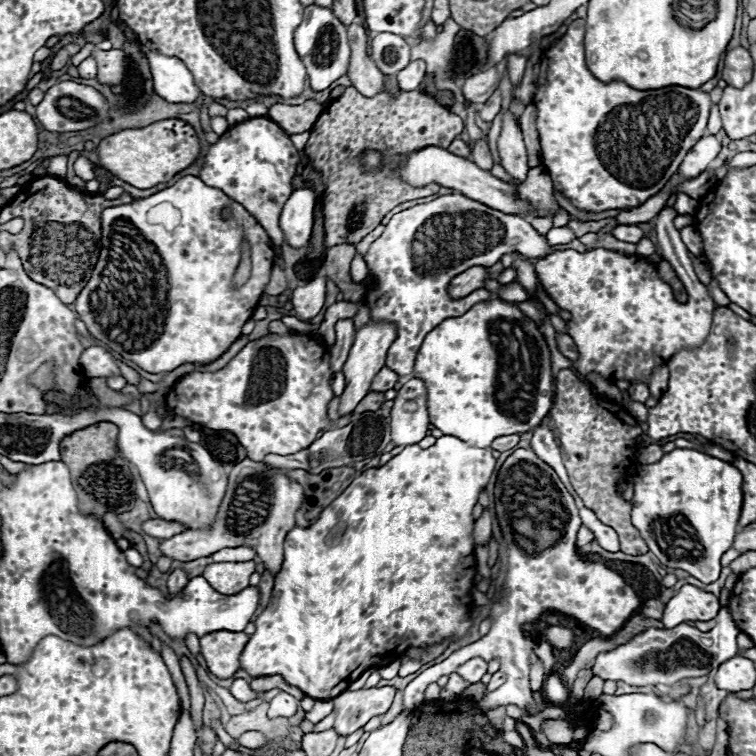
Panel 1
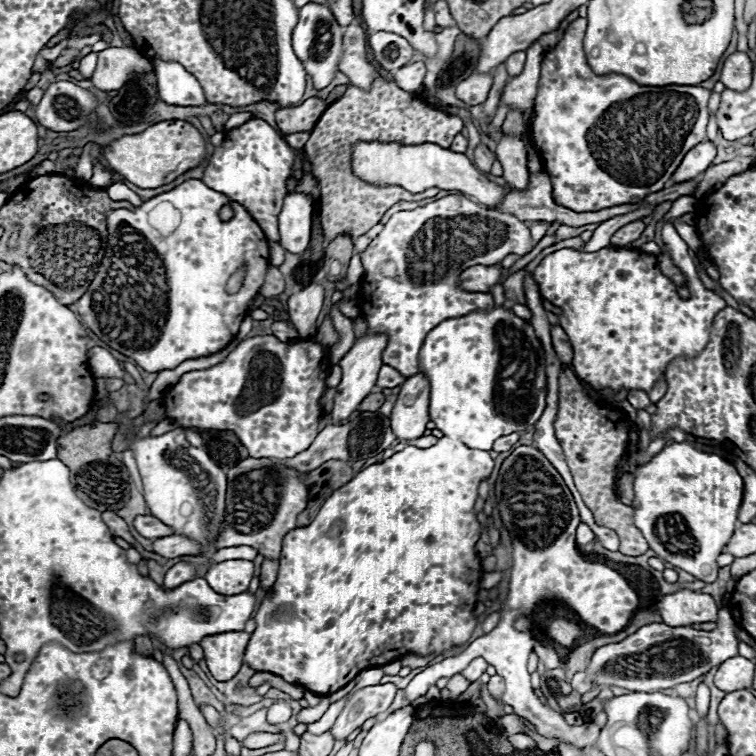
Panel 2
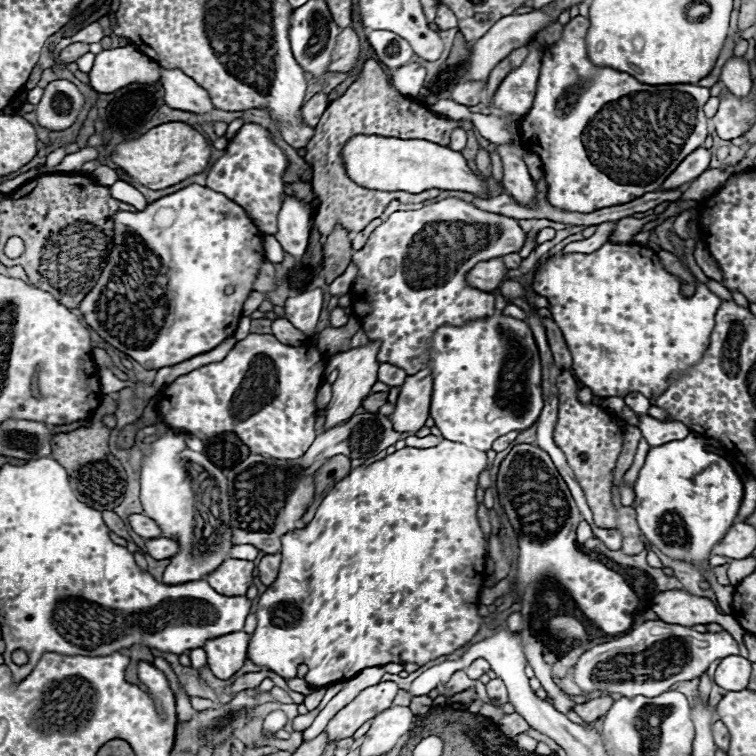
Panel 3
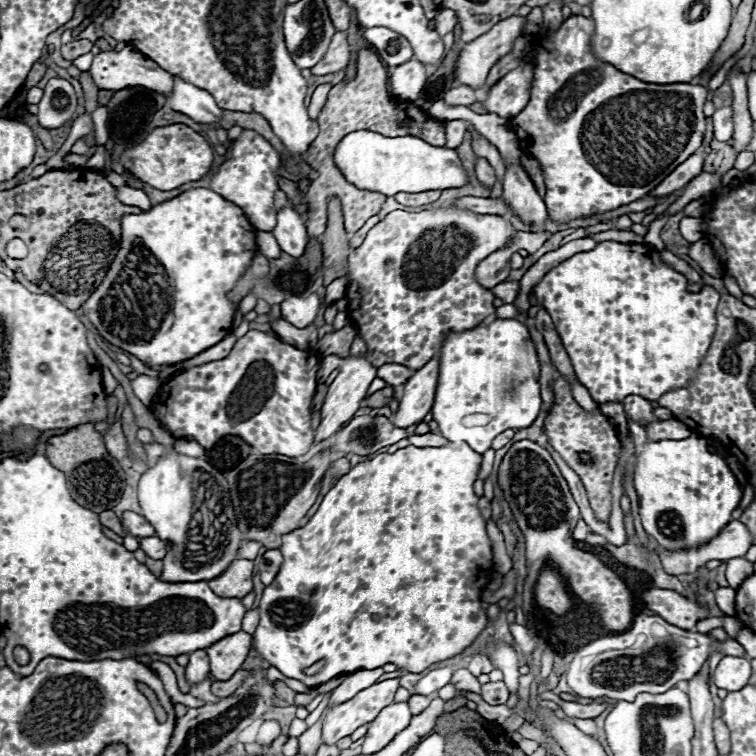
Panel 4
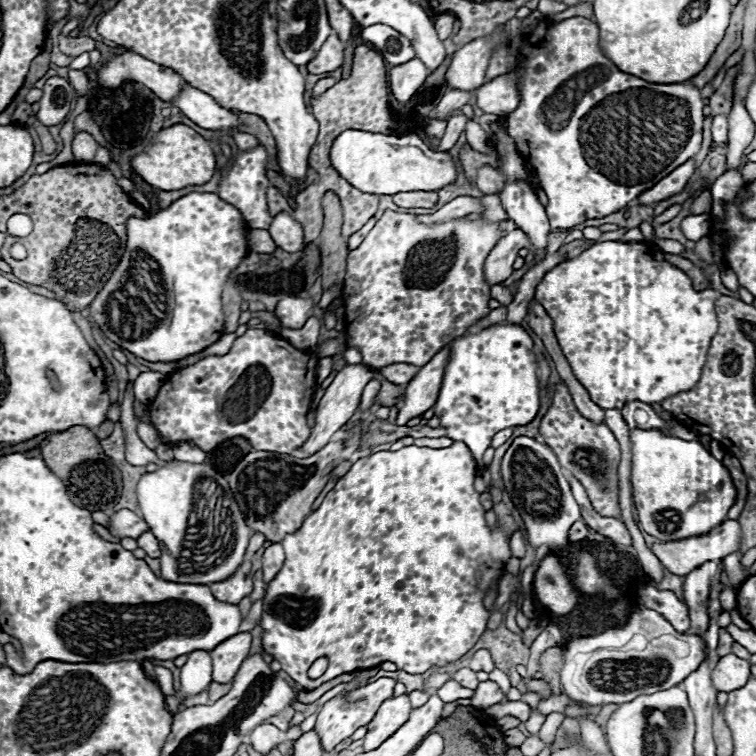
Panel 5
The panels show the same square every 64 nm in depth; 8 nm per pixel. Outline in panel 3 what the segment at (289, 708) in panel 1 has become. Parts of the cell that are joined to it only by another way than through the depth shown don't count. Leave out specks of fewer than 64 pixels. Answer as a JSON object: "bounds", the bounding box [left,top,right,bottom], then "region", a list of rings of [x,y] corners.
{"bounds":[264,710,288,736],"region":[[[274,710],[274,712],[270,712],[270,714],[264,718],[264,734],[270,736],[270,734],[278,732],[280,728],[286,726],[286,722],[288,722],[286,712],[282,712],[282,710]]]}

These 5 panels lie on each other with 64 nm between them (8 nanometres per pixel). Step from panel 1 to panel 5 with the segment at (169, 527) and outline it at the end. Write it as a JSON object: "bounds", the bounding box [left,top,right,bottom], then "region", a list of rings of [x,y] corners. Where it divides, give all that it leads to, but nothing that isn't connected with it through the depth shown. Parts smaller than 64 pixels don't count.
{"bounds":[108,510,150,538],"region":[[[118,510],[114,514],[110,514],[112,526],[108,526],[108,530],[118,536],[118,538],[138,538],[142,536],[142,532],[148,532],[150,526],[132,510]]]}

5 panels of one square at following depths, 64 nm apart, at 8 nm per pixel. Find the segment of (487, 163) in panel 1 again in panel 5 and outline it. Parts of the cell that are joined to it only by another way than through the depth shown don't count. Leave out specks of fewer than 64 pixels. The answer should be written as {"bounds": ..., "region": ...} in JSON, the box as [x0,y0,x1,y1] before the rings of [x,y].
{"bounds":[476,166,504,194],"region":[[[482,166],[482,168],[478,168],[476,186],[478,186],[484,194],[502,192],[502,188],[504,188],[504,176],[502,176],[496,168],[492,168],[492,166]]]}

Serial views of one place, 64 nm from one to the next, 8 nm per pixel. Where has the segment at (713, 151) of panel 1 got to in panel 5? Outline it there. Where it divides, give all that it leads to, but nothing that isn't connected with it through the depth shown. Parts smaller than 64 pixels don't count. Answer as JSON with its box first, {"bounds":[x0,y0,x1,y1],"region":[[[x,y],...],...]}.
{"bounds":[640,158,696,206],"region":[[[690,158],[686,164],[678,166],[674,172],[670,172],[670,176],[662,178],[654,188],[642,192],[640,202],[642,202],[644,206],[650,206],[652,202],[660,202],[660,200],[666,200],[666,198],[682,192],[694,172],[696,172],[696,160]]]}

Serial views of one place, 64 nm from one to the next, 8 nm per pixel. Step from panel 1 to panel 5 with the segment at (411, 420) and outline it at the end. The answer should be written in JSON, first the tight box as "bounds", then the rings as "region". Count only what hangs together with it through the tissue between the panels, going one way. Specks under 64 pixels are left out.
{"bounds":[396,348,448,426],"region":[[[448,348],[438,352],[408,382],[406,392],[404,392],[404,402],[400,406],[398,420],[396,420],[398,426],[406,426],[412,418],[422,416],[426,410],[430,410],[436,404],[436,398],[438,398],[438,392],[442,386],[446,360],[448,360]]]}

